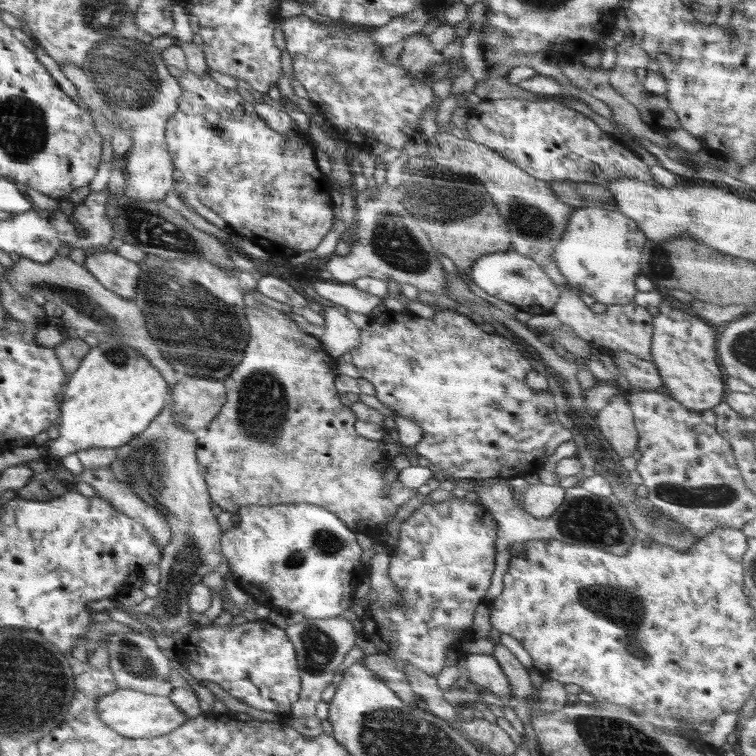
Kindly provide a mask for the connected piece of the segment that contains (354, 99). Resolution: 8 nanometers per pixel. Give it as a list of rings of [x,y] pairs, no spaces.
[[[294,15],[280,22],[286,41],[286,50],[292,57],[294,78],[306,88],[317,112],[332,123],[340,140],[358,141],[370,149],[373,142],[382,142],[401,150],[419,131],[420,116],[436,97],[433,90],[422,81],[408,75],[400,63],[388,62],[382,56],[382,48],[366,33],[330,33],[325,23],[313,21],[307,16]]]

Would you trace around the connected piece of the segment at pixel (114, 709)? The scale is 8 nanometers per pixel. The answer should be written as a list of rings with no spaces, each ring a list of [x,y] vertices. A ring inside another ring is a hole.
[[[120,687],[96,701],[96,712],[106,726],[110,726],[112,730],[116,730],[120,736],[126,738],[159,737],[176,730],[190,719],[180,708],[174,706],[169,696],[146,694],[142,691]]]

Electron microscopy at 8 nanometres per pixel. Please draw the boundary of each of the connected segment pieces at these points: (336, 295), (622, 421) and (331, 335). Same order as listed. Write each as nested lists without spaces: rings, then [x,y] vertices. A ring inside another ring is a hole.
[[[320,278],[312,284],[318,296],[332,301],[338,306],[344,306],[347,310],[359,312],[370,316],[373,308],[383,304],[385,297],[374,296],[364,290],[356,288],[352,283],[336,282]]]
[[[614,397],[603,410],[594,414],[598,428],[611,447],[621,458],[631,456],[636,450],[639,436],[626,397]]]
[[[327,307],[324,313],[325,331],[320,339],[325,352],[338,358],[360,345],[360,330],[337,307]]]

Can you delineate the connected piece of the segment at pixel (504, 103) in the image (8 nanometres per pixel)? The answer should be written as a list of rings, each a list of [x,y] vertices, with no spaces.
[[[541,96],[537,97],[534,101],[506,98],[484,100],[479,103],[475,108],[468,110],[466,128],[470,133],[470,138],[474,142],[496,151],[534,178],[543,181],[566,180],[601,185],[620,178],[636,178],[642,182],[655,184],[654,177],[650,173],[651,166],[646,165],[629,148],[615,141],[613,136],[602,132],[602,129],[588,116],[564,106],[556,99],[540,100]]]

